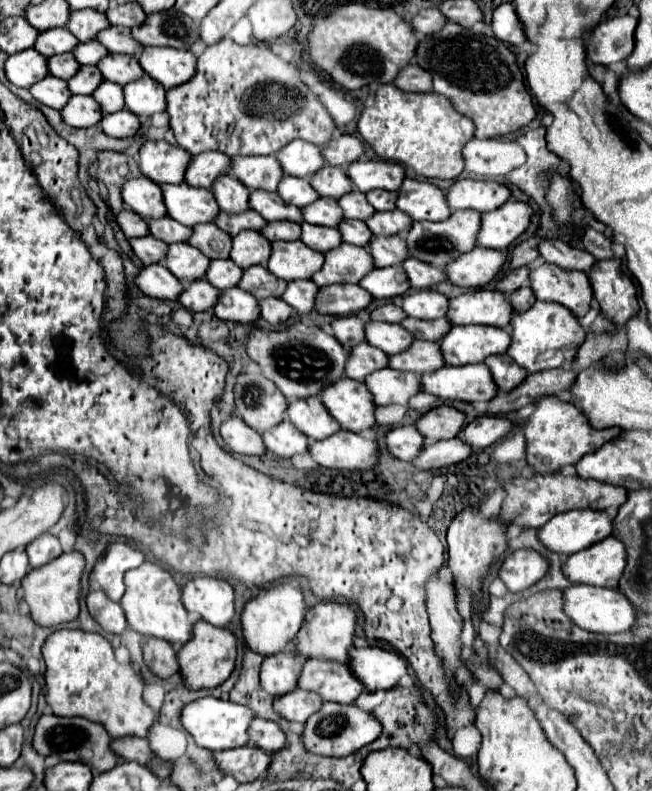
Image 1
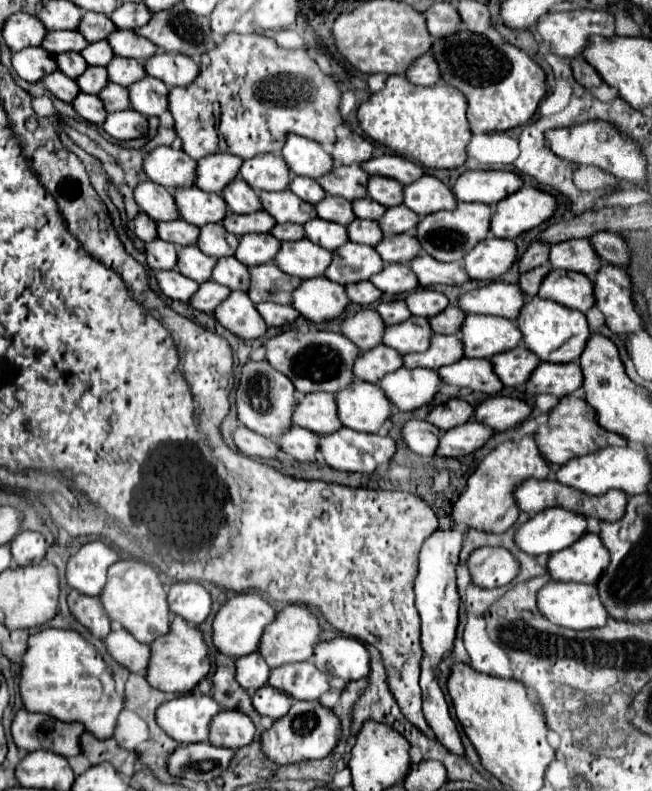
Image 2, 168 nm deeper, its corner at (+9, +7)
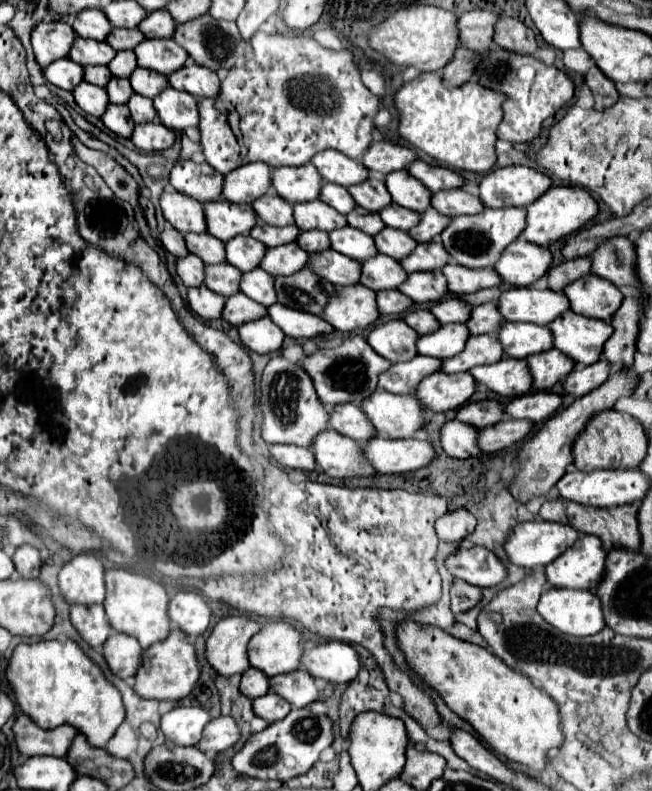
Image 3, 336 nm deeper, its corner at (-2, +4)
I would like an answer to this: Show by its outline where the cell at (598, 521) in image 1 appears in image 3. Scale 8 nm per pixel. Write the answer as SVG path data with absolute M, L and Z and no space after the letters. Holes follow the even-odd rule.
M527 521L511 531L505 551L511 563L533 569L535 565L549 565L555 561L579 539L579 535L581 533L569 523Z

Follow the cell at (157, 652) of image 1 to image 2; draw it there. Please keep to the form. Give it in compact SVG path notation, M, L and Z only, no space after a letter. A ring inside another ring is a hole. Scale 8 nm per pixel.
M112 630L108 638L104 638L108 654L128 668L132 674L142 672L150 660L150 646L140 644L130 632L126 630Z

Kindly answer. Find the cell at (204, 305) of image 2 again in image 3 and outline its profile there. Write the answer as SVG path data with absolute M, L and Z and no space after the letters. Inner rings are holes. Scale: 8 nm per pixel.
M235 293L227 297L225 307L223 307L223 319L229 321L231 325L241 325L243 321L251 321L255 317L267 315L267 309L255 301L251 301L245 293Z

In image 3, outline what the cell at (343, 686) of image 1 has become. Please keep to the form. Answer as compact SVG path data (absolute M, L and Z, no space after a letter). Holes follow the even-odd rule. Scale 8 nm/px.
M305 669L271 677L271 691L279 693L285 701L295 707L307 707L309 703L319 701L321 697L321 689L317 687L315 677Z

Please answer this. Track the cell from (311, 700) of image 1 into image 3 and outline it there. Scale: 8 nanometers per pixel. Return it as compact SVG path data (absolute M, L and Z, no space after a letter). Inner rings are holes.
M267 693L253 701L253 711L257 717L263 717L265 721L275 723L291 711L291 705L287 701L283 701L283 697L279 697L277 693Z

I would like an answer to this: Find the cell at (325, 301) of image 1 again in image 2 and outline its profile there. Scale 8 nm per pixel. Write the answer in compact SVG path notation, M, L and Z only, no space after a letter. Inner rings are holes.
M356 282L356 284L348 284L346 286L348 296L352 302L360 304L360 306L368 306L368 304L376 304L382 298L382 292L372 284L372 282Z

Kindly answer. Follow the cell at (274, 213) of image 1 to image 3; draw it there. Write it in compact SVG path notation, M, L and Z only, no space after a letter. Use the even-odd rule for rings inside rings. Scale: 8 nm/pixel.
M307 201L307 203L295 203L293 205L293 215L295 215L295 225L301 231L307 229L321 229L321 231L331 231L347 225L345 215L337 213L329 205L323 205L323 201Z

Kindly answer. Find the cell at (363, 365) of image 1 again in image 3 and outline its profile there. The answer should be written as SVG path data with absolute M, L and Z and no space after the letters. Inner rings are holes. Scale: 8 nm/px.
M415 355L411 361L393 363L383 371L379 375L379 387L391 393L413 393L415 385L435 371L439 371L439 359Z

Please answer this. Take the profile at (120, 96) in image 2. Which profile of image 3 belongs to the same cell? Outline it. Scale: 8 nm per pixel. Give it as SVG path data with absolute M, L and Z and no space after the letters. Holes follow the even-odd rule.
M133 93L127 101L129 113L133 123L143 123L143 121L153 121L155 119L155 109L151 109L151 99Z

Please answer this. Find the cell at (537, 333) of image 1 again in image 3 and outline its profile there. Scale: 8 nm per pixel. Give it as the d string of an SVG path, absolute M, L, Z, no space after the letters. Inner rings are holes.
M567 309L547 325L553 333L555 349L579 365L599 361L603 343L611 337L611 325L601 319L587 319Z

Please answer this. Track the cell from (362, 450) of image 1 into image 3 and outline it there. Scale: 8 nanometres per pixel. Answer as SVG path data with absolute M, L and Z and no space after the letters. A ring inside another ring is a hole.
M375 435L365 443L363 457L377 475L405 473L425 467L433 459L433 447L429 441L385 439Z

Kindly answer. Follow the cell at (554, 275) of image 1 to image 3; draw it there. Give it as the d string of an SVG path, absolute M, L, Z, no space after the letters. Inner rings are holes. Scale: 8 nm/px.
M593 273L569 283L563 289L563 295L569 299L575 313L601 321L609 321L623 301L623 295L615 285Z

